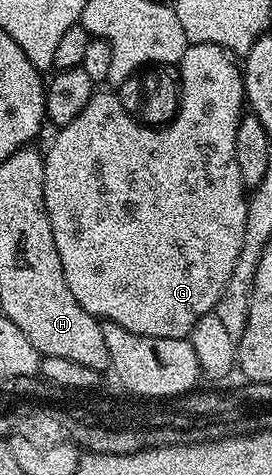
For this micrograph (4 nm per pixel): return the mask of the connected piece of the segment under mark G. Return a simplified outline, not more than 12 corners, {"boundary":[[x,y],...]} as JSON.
{"boundary":[[243,85],[162,128],[97,92],[43,154],[69,292],[187,338],[236,267]]}

